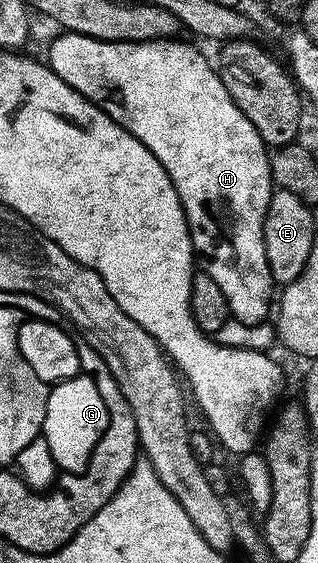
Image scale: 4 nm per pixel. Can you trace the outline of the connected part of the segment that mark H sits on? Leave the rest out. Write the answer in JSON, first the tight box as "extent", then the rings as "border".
{"extent":[50,30,272,325],"border":[[[65,30],[57,34],[50,44],[50,68],[72,90],[91,100],[156,154],[168,178],[172,178],[182,209],[186,211],[197,267],[224,290],[233,319],[253,325],[263,323],[272,312],[272,281],[268,254],[264,254],[264,214],[272,191],[271,153],[260,134],[256,134],[256,126],[232,102],[218,77],[217,67],[206,61],[200,49],[185,44],[182,38],[127,44],[124,40],[97,40]]]}

